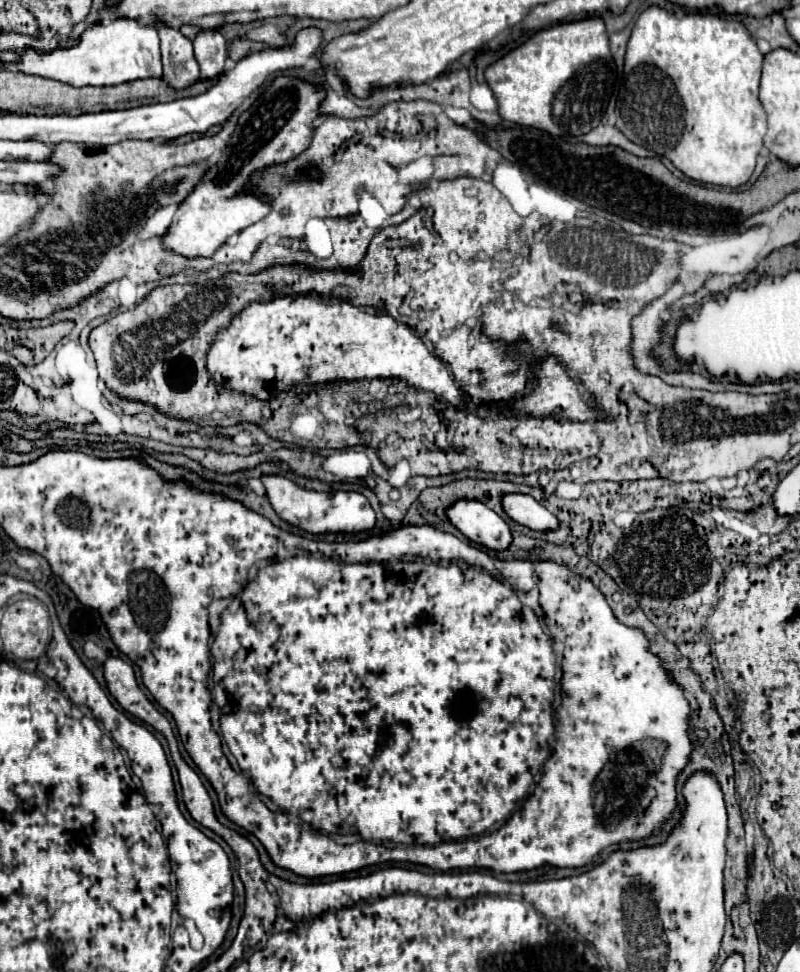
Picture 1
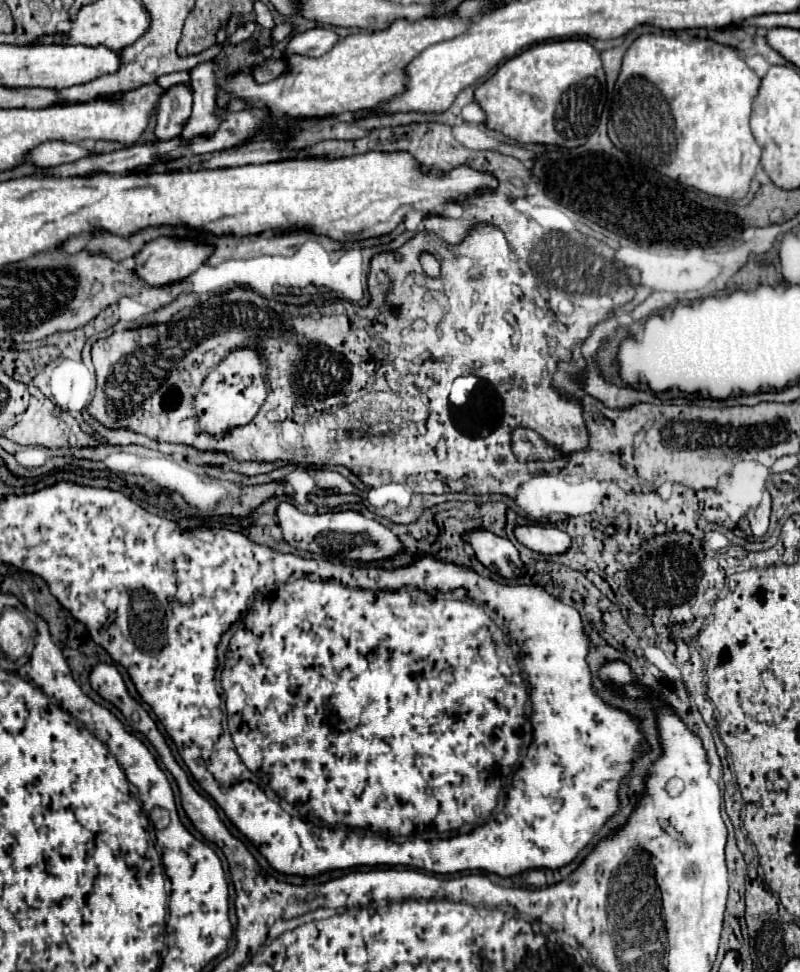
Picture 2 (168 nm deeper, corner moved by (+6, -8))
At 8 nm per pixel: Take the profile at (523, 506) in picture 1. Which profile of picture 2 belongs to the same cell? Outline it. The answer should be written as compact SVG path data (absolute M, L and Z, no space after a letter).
M531 524L531 526L517 526L515 528L517 540L531 548L533 552L539 554L563 554L571 546L571 538L555 528L555 526L541 526L541 524Z

